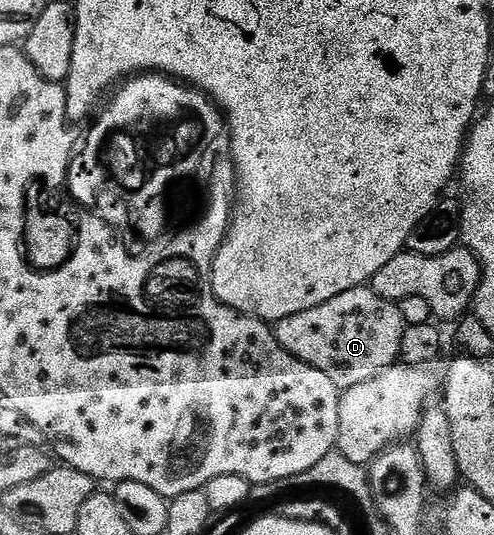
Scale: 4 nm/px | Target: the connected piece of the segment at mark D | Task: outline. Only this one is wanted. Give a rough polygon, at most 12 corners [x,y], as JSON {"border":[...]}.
{"border":[[370,285],[273,324],[339,392],[395,366],[406,328]]}

